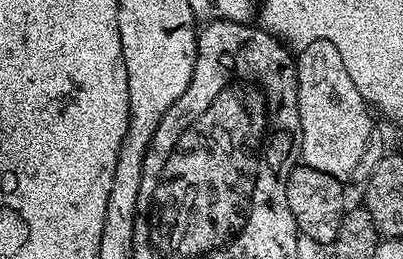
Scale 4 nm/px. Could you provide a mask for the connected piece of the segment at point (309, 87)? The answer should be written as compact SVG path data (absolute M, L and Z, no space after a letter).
M315 40L296 55L295 61L301 125L300 161L311 168L319 168L319 172L327 172L327 176L335 176L343 184L349 184L352 178L364 179L383 155L381 138L373 127L372 116L369 115L370 103L366 102L359 88L355 88L351 76L347 76L347 68L343 68L342 57L330 41Z

